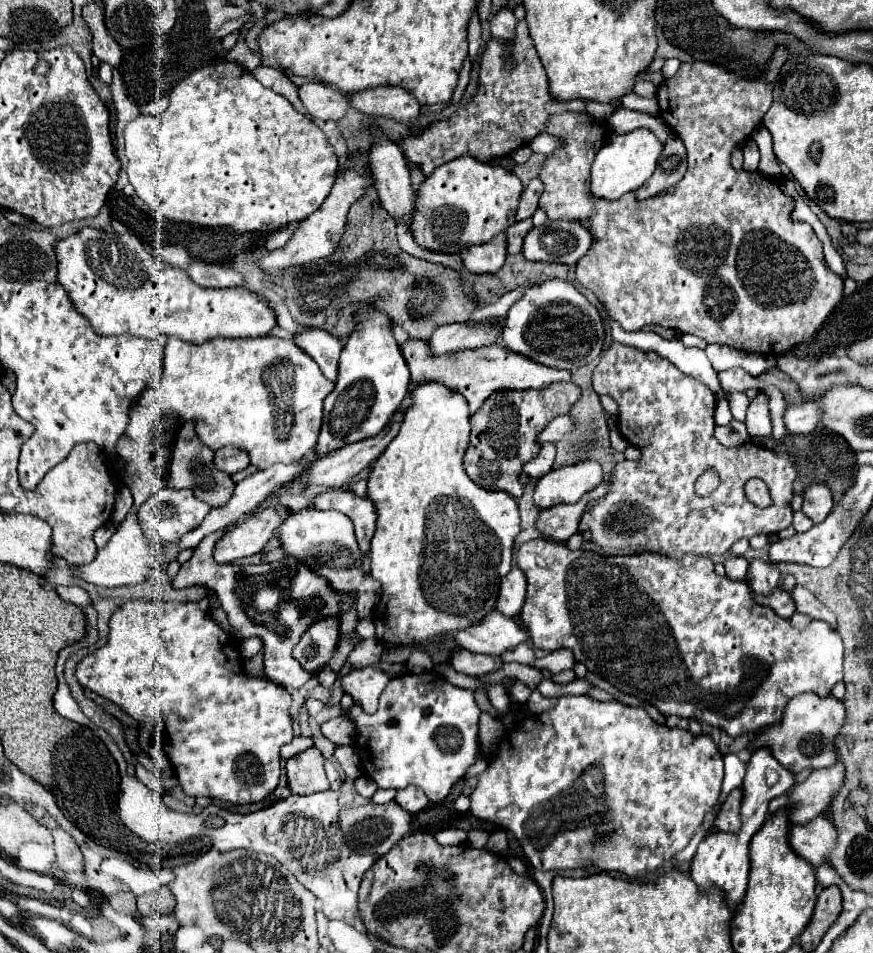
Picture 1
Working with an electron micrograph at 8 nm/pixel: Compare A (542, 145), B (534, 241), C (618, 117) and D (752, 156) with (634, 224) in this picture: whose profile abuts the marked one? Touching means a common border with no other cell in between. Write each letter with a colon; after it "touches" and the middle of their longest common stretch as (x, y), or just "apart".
A: touches (555, 138)
B: touches (584, 225)
C: touches (609, 126)
D: touches (749, 171)

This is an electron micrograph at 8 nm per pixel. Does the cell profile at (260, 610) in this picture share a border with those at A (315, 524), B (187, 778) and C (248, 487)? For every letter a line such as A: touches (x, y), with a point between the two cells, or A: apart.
A: touches (318, 574)
B: touches (275, 682)
C: touches (212, 532)

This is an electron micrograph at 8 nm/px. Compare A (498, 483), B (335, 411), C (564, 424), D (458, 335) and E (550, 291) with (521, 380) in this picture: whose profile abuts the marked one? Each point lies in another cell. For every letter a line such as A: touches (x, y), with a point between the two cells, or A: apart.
A: touches (519, 389)
B: touches (405, 363)
C: apart
D: touches (457, 350)
E: touches (533, 360)

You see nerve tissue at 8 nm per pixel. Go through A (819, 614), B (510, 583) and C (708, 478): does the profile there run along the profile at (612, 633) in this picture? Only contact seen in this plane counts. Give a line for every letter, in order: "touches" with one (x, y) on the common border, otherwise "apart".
A: touches (824, 621)
B: touches (526, 587)
C: apart

